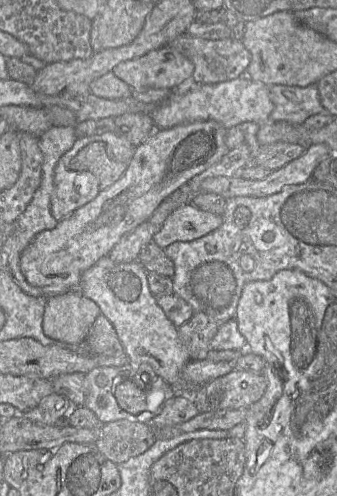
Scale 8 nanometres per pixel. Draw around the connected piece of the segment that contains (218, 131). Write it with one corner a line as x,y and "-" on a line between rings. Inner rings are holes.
197,121
156,130
136,147
122,177
110,187
101,190
89,203
59,221
54,229
38,233
23,250
20,269
26,281
44,290
44,293
65,293
78,288
82,274
107,256
121,237
148,220
159,204
193,177
219,162
229,151
225,144
225,129
215,121

